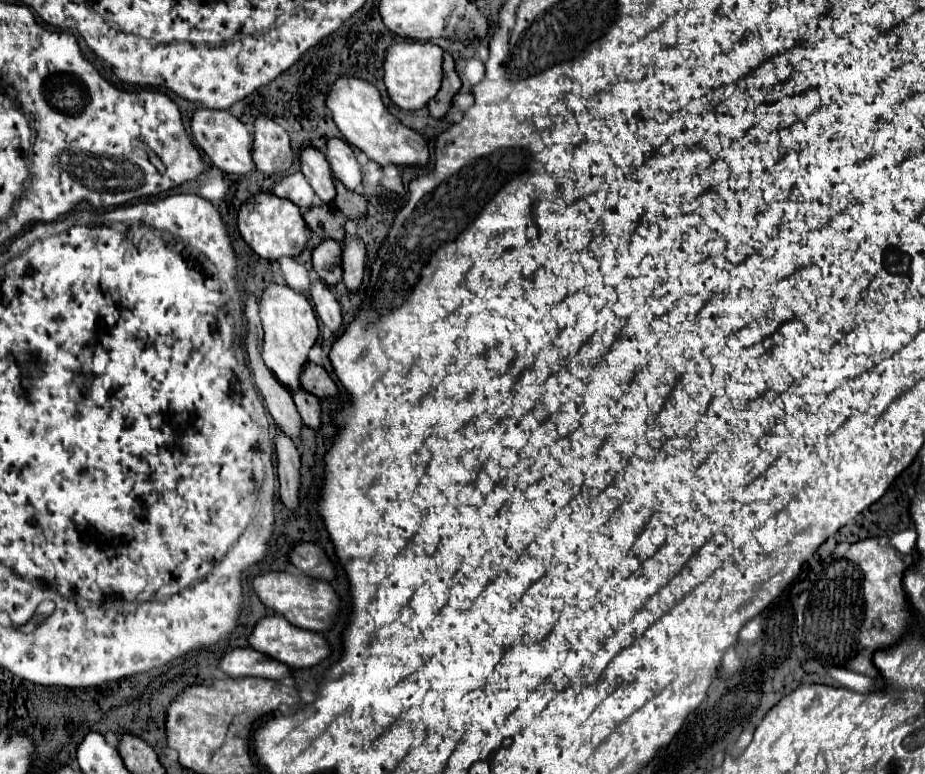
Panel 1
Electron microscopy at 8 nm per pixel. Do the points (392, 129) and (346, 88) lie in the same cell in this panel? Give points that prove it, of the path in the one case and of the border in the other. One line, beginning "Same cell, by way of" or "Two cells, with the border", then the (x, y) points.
Same cell, by way of (382, 124)

